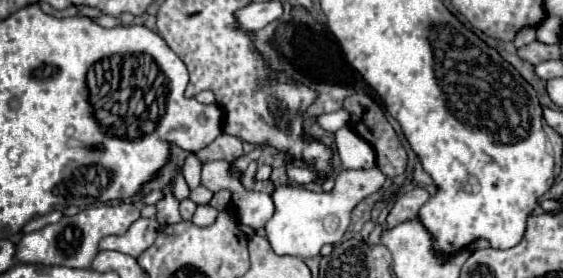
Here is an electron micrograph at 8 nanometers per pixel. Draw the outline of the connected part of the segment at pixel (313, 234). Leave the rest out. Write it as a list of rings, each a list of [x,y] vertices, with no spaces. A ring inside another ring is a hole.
[[[371,167],[369,171],[351,171],[343,169],[335,177],[335,189],[329,193],[313,193],[303,187],[283,185],[273,191],[275,215],[265,225],[267,239],[277,255],[291,255],[291,257],[315,257],[319,249],[327,243],[339,243],[343,233],[349,227],[349,215],[357,203],[361,203],[371,193],[379,191],[385,183],[385,175],[379,167]]]

